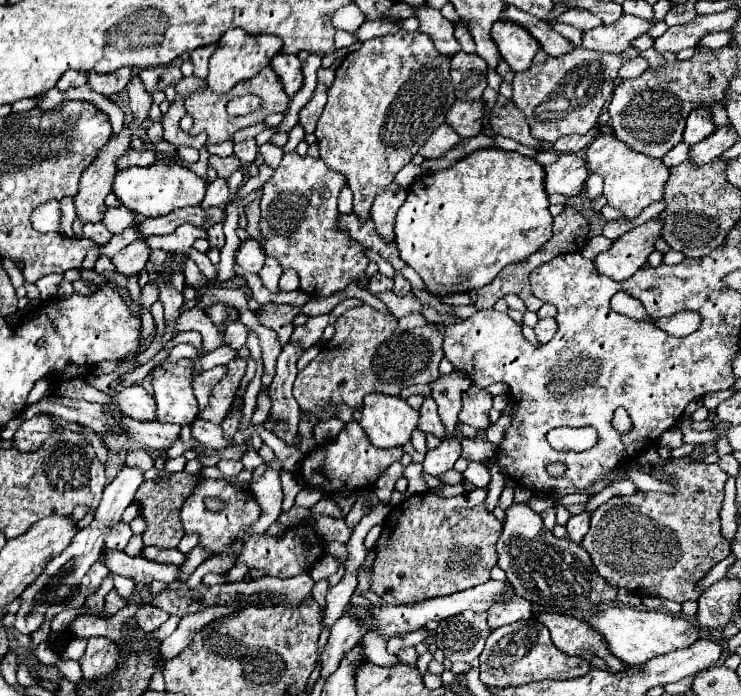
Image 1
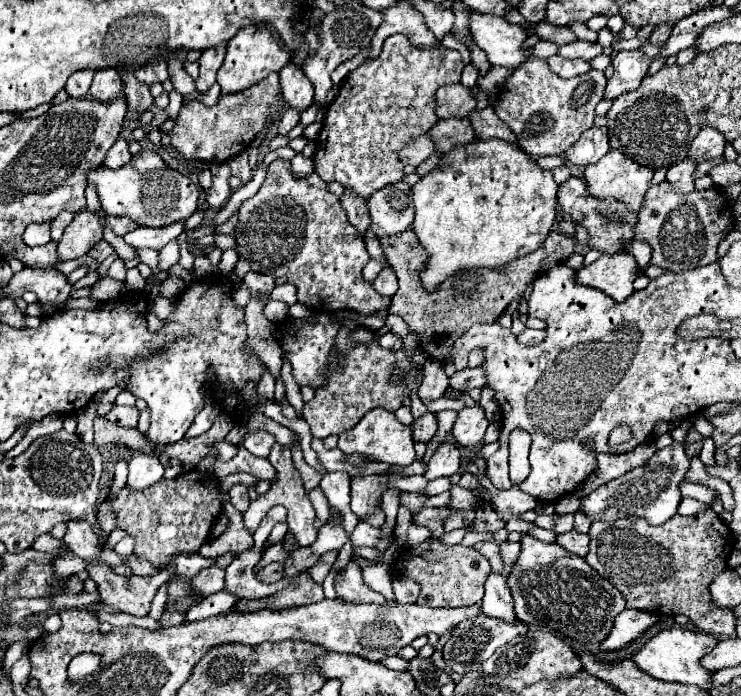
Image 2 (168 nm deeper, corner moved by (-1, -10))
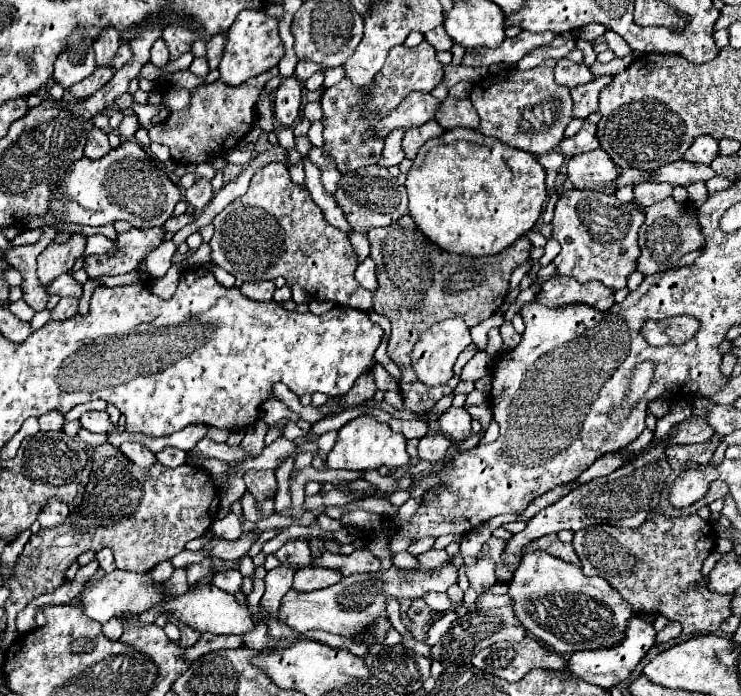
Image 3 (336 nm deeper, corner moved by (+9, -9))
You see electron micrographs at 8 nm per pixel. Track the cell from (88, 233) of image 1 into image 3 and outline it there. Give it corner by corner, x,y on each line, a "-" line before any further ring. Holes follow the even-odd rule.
162,227
138,229
118,234
116,245
120,247
118,255
86,255
84,269
94,279
100,276
116,276
136,270
138,263
162,243

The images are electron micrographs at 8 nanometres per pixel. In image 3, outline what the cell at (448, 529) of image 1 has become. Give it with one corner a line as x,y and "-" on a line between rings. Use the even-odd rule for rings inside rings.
412,599
408,615
414,621
414,629
410,629
410,633
416,637
416,641
424,641
426,639
426,631
431,627
433,611
422,599

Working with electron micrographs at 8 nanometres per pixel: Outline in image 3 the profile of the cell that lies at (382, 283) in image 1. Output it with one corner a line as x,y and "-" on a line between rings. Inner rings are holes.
368,257
366,261
362,261
356,269
356,281
368,289
368,291
376,291
378,289
378,281
376,281
376,265
374,261

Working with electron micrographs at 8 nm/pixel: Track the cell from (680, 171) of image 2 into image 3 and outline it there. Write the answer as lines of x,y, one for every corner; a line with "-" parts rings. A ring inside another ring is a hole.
646,181
646,183
638,183
634,187
634,199
642,205
654,205
666,197
672,195
672,185
670,183
654,183
654,181

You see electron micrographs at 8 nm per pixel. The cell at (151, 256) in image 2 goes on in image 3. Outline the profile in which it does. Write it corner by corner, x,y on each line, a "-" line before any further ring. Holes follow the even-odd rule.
90,235
90,237
88,237
86,255
92,255
92,253
114,255
114,253
118,253
118,251
120,251
120,247
118,247
112,239
108,239
108,237
104,237
104,235

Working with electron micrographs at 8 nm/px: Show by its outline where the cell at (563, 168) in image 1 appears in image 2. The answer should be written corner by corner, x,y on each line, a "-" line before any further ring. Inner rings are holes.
570,178
566,184
560,186
558,190
558,202
566,214
572,216
572,222
580,224
588,232
588,246
594,250
600,250
602,254
616,254
616,252
626,252
628,242
634,240
634,228
638,214
628,212
624,204
616,200
596,200
588,188
586,182
580,178

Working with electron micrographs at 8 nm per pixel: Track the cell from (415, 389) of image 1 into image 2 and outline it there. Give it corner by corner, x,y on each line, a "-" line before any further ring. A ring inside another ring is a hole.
427,359
423,366
423,374
418,396
423,400
442,397
449,385
449,378
445,375
442,365

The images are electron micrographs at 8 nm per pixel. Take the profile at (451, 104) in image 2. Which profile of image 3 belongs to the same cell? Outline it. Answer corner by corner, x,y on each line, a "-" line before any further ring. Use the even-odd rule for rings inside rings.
414,91
396,109
392,109
386,117
382,117
376,123
374,131
380,137
386,137
390,131
394,131
398,127
402,127
402,129
420,127
422,123
436,119
438,111
440,111
440,101
436,97
432,97
430,93

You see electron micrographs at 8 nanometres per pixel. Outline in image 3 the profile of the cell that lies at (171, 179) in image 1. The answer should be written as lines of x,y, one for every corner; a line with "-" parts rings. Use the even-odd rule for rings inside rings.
124,141
102,159
78,159
70,173
60,181
50,211
68,223
108,225
116,219
128,221
138,229
160,227
172,217
176,203
182,199
182,189
170,181
166,171
134,141

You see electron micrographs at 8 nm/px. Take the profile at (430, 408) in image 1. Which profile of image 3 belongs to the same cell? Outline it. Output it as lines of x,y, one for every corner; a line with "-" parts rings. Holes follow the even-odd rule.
392,419
388,423
396,433
402,433
406,439
422,439
428,433
428,425
422,419

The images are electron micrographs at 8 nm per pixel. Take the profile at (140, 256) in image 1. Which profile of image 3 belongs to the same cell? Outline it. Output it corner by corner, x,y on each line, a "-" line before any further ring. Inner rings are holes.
62,297
60,303
52,309
52,319
66,319
78,313
78,297

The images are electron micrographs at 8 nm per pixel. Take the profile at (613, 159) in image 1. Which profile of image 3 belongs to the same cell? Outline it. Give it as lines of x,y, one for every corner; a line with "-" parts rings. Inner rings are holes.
594,149
576,155
568,161
568,179
576,189
612,187
620,177
620,167
610,159
604,149

